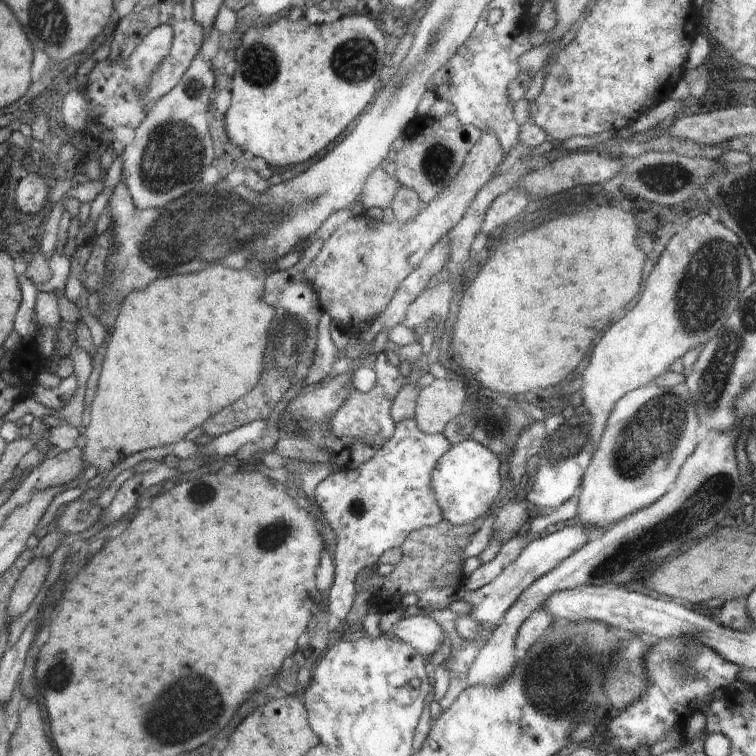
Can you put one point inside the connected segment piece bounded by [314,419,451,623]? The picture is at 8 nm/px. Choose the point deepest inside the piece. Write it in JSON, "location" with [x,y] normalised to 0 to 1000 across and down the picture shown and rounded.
{"location":[491,672]}

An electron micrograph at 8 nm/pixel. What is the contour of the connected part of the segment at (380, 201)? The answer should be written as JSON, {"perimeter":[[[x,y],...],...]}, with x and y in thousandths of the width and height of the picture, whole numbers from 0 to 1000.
{"perimeter":[[[505,220],[497,221],[487,233],[475,257],[476,269],[483,275],[509,276],[517,272],[517,267],[524,254],[524,250],[529,246],[528,241],[521,233],[511,230]]]}

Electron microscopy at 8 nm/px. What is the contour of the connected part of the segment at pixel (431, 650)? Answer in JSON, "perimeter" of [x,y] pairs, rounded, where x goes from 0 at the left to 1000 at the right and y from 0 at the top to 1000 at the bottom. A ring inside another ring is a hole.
{"perimeter":[[[557,813],[532,816],[517,828],[516,835],[526,847],[544,852],[563,868],[575,865],[590,841],[577,821]]]}

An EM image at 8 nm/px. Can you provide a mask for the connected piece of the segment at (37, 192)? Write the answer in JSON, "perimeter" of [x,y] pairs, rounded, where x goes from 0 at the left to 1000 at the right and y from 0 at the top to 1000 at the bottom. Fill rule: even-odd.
{"perimeter":[[[37,229],[21,243],[21,275],[48,283],[66,269],[62,235],[57,229]]]}

